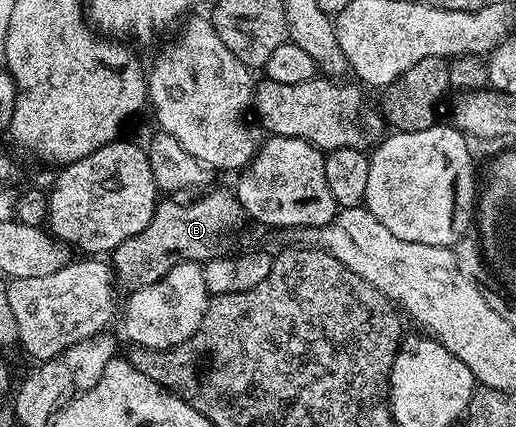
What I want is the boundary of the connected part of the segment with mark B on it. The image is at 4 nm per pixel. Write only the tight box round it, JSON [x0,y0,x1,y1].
[112,187,244,293]

